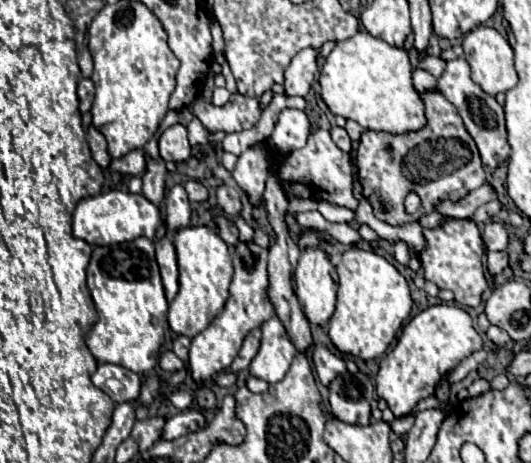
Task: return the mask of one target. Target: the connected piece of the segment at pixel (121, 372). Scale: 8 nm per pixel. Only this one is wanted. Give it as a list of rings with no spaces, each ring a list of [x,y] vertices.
[[[100,364],[96,374],[92,376],[92,382],[104,390],[116,404],[134,400],[140,392],[140,378],[138,374],[116,366],[116,364]]]

